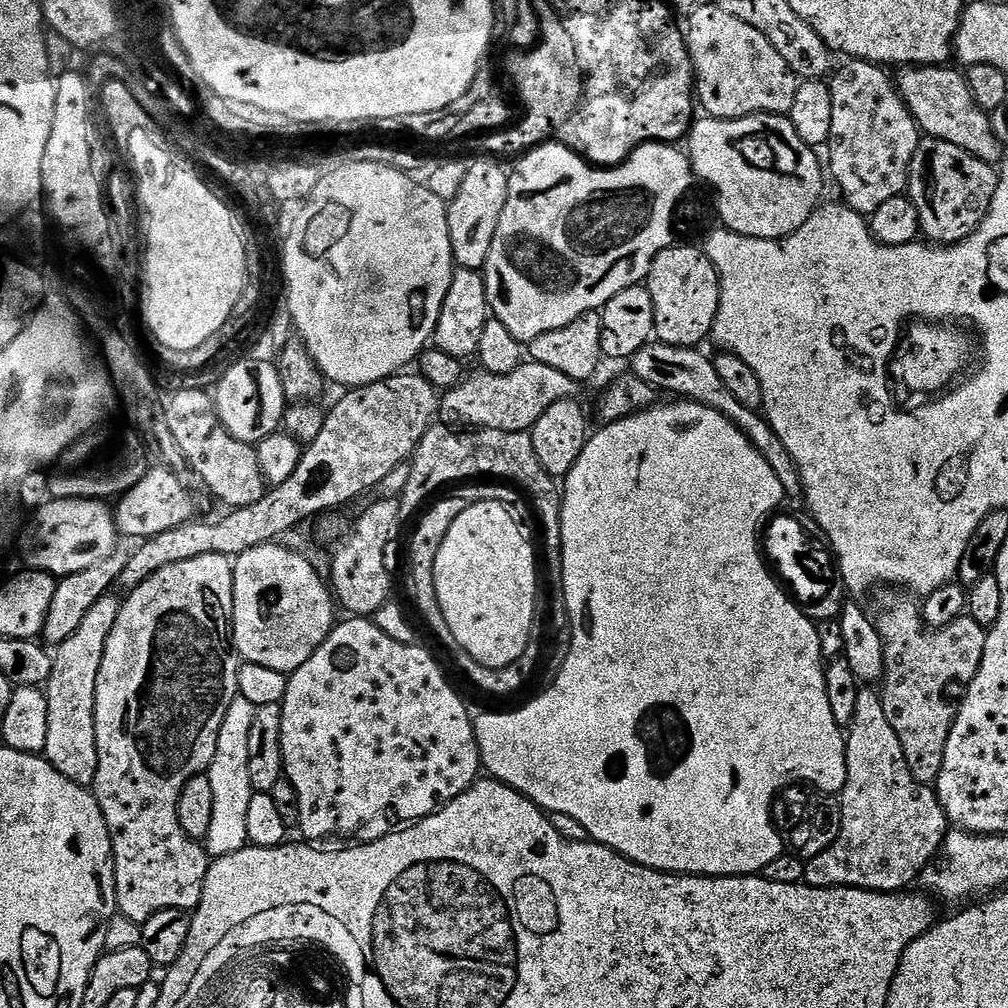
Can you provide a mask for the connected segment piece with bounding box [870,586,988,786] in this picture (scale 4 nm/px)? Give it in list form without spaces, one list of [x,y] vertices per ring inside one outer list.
[[[896,586],[881,587],[871,600],[870,612],[885,652],[882,679],[885,688],[880,692],[882,710],[886,710],[886,719],[894,726],[898,742],[902,742],[902,754],[906,754],[910,774],[920,784],[935,785],[946,758],[946,738],[950,738],[960,700],[970,682],[974,682],[978,666],[982,666],[987,631],[967,614],[945,628],[929,628],[917,597]]]

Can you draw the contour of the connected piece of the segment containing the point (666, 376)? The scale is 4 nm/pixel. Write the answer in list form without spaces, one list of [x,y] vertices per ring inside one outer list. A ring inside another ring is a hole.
[[[650,342],[646,346],[642,346],[642,350],[638,350],[638,354],[634,354],[630,361],[630,372],[640,378],[642,382],[646,382],[654,389],[661,393],[673,392],[673,397],[693,400],[696,404],[702,406],[710,406],[710,410],[718,410],[728,420],[734,422],[734,426],[738,426],[738,430],[742,430],[742,434],[752,443],[754,450],[758,450],[758,454],[762,454],[762,458],[766,458],[766,462],[770,462],[770,470],[774,470],[778,482],[782,482],[782,490],[785,497],[789,501],[803,501],[804,483],[798,474],[798,466],[794,462],[794,458],[790,458],[790,450],[786,450],[786,445],[782,443],[782,438],[778,438],[778,434],[774,434],[774,426],[770,426],[770,422],[757,409],[742,406],[742,402],[738,402],[738,398],[734,398],[734,394],[730,394],[730,389],[722,383],[722,378],[718,374],[713,357],[710,355],[703,356],[700,350],[696,348],[675,348],[669,344],[661,344],[659,342]]]

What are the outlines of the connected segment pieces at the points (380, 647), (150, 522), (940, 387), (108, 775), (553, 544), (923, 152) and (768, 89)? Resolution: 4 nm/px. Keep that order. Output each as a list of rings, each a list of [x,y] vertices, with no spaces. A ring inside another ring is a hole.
[[[344,618],[333,627],[332,633],[328,636],[326,642],[314,653],[308,661],[302,665],[297,672],[288,676],[288,685],[286,686],[286,698],[282,705],[282,758],[284,759],[284,774],[286,779],[294,786],[294,790],[298,794],[298,806],[300,807],[300,826],[299,831],[304,832],[303,839],[308,842],[320,842],[316,840],[324,840],[327,836],[352,836],[359,828],[376,828],[375,835],[377,837],[386,836],[389,832],[397,827],[396,820],[401,820],[401,825],[408,826],[417,820],[425,820],[427,816],[432,816],[439,808],[443,808],[445,804],[449,804],[454,798],[458,798],[466,789],[472,787],[476,783],[482,772],[480,762],[480,751],[478,750],[478,742],[476,741],[476,725],[474,723],[473,713],[468,713],[468,708],[464,705],[464,700],[458,693],[452,689],[450,681],[444,677],[444,672],[440,669],[440,664],[427,652],[426,649],[420,648],[419,643],[412,645],[402,645],[396,642],[394,638],[384,634],[372,618]]]
[[[163,466],[153,467],[137,485],[115,501],[116,529],[121,537],[141,536],[141,541],[181,527],[194,520],[197,497],[184,483]]]
[[[944,322],[909,323],[892,357],[891,379],[901,380],[912,392],[943,393],[957,379],[955,376],[967,366],[968,355],[972,352],[971,342],[956,328],[959,327]]]
[[[220,553],[203,554],[202,557],[190,561],[176,562],[158,570],[156,574],[142,582],[137,589],[127,593],[120,605],[120,613],[114,622],[114,630],[110,630],[110,638],[106,642],[106,650],[102,658],[102,670],[98,674],[98,694],[94,706],[94,726],[98,738],[98,774],[94,778],[92,788],[94,795],[104,811],[108,833],[112,839],[112,865],[116,867],[116,907],[119,915],[130,918],[130,922],[143,926],[148,919],[164,910],[194,910],[200,904],[202,890],[206,882],[210,857],[205,845],[192,840],[182,830],[182,822],[178,822],[178,798],[190,782],[190,778],[203,776],[214,762],[215,751],[218,750],[218,734],[222,722],[226,719],[230,704],[240,695],[238,690],[238,670],[242,663],[236,645],[232,642],[232,623],[234,622],[234,574],[233,561]]]
[[[433,426],[417,446],[410,463],[413,473],[404,492],[398,497],[401,517],[415,517],[437,495],[435,492],[439,488],[456,484],[459,480],[495,478],[497,481],[507,482],[532,495],[532,500],[540,511],[540,520],[544,523],[544,552],[548,555],[548,572],[556,578],[563,577],[562,492],[557,481],[542,466],[542,462],[538,462],[538,454],[534,454],[534,442],[528,432],[503,432],[489,428],[453,430],[447,426]]]
[[[931,138],[921,139],[914,154],[914,162],[910,162],[906,195],[918,210],[923,239],[937,246],[947,246],[962,242],[967,236],[974,234],[974,230],[986,218],[990,202],[994,202],[994,190],[999,181],[1000,177],[993,165],[974,158],[974,154],[962,150],[962,146],[950,146],[950,142]]]
[[[714,2],[701,3],[687,17],[686,39],[692,59],[694,92],[698,104],[714,120],[737,120],[761,114],[787,114],[794,106],[798,77],[786,66],[786,58],[754,26],[718,10]]]

